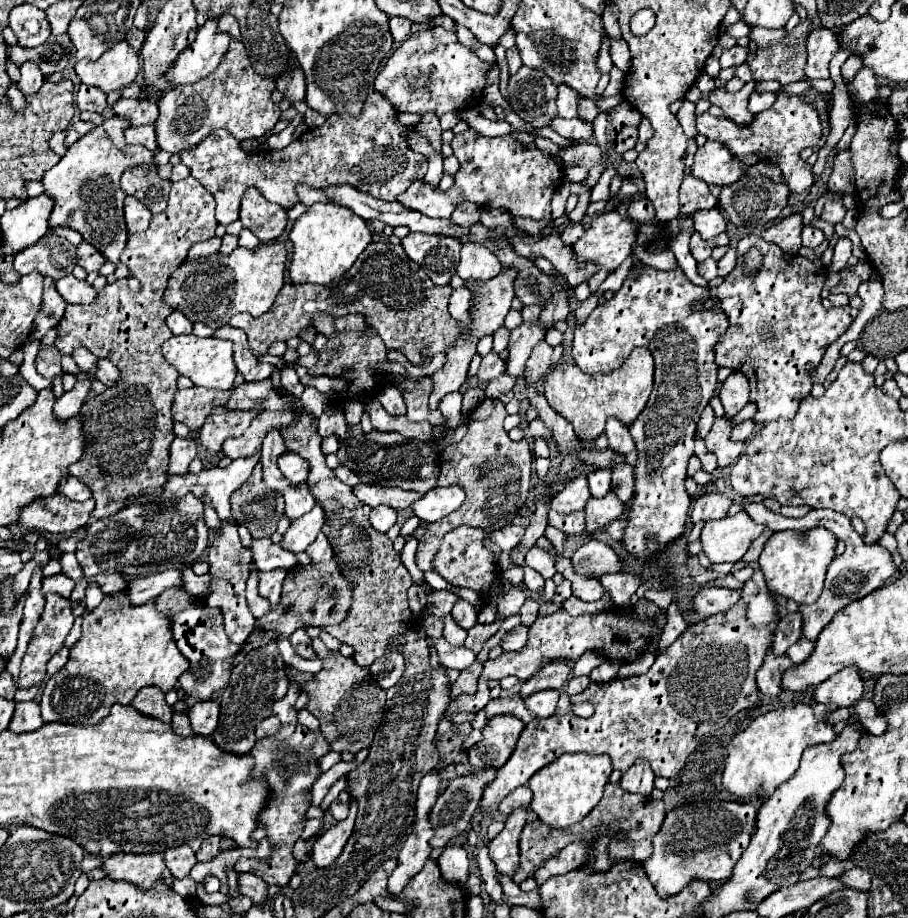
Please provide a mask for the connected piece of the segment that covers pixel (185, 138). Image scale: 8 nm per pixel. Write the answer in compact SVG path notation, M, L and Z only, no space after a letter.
M231 40L233 46L225 54L225 62L213 74L195 84L185 84L163 94L159 102L159 118L155 122L159 148L169 154L181 154L195 148L205 136L219 128L229 130L237 140L261 138L273 130L281 118L281 108L271 100L275 80L253 70L251 60L241 42Z

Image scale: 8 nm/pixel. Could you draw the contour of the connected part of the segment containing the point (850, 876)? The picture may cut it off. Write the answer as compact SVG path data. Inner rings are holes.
M861 868L847 870L839 878L845 878L845 882L849 882L849 888L853 888L853 890L867 892L871 886L871 874L867 870L861 870Z

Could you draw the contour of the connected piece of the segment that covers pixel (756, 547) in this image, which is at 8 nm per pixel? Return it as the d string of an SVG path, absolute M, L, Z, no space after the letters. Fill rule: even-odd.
M759 536L751 546L749 546L749 550L747 550L747 554L743 556L743 562L745 564L751 564L751 562L755 562L757 558L759 558L759 554L761 554L761 550L763 550L763 544L765 544L765 540Z

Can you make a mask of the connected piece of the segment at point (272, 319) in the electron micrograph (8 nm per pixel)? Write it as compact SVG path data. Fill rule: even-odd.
M371 242L351 270L343 274L337 286L287 282L267 314L259 318L237 314L229 320L229 326L241 328L249 338L249 348L255 356L259 356L265 354L275 340L297 336L319 312L329 312L335 316L365 314L377 334L383 338L387 350L403 352L411 364L425 366L423 350L435 356L457 340L457 320L453 320L447 310L449 296L451 286L435 286L425 274L419 274L417 264L409 260L401 244L395 246L391 242Z

